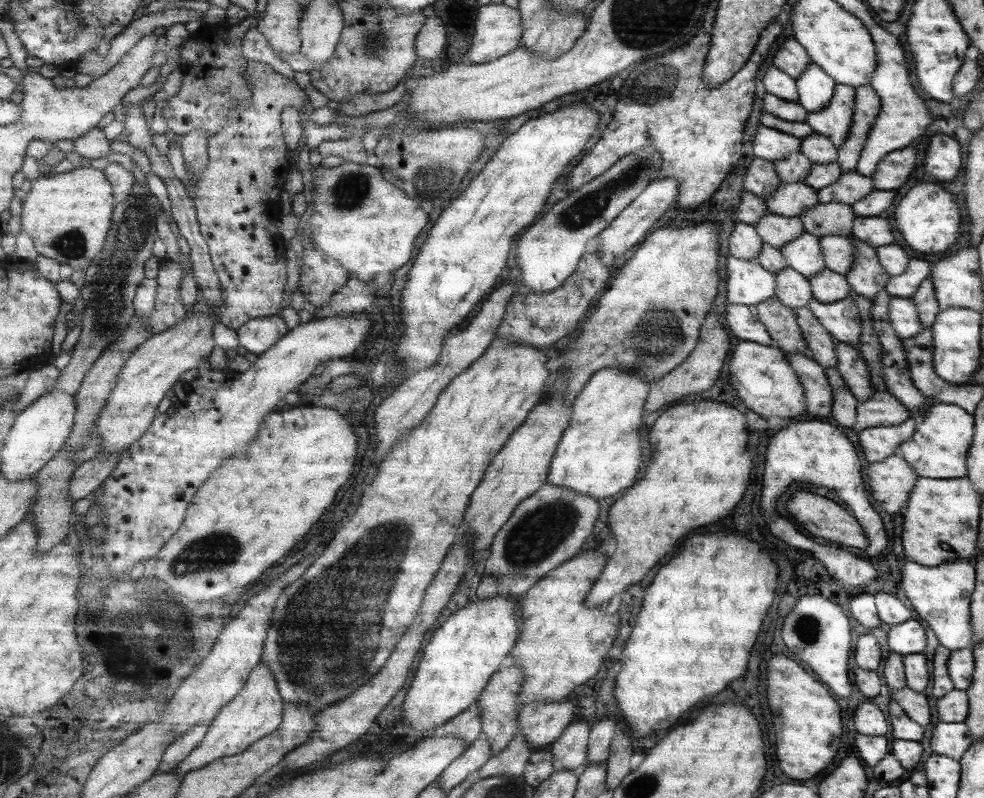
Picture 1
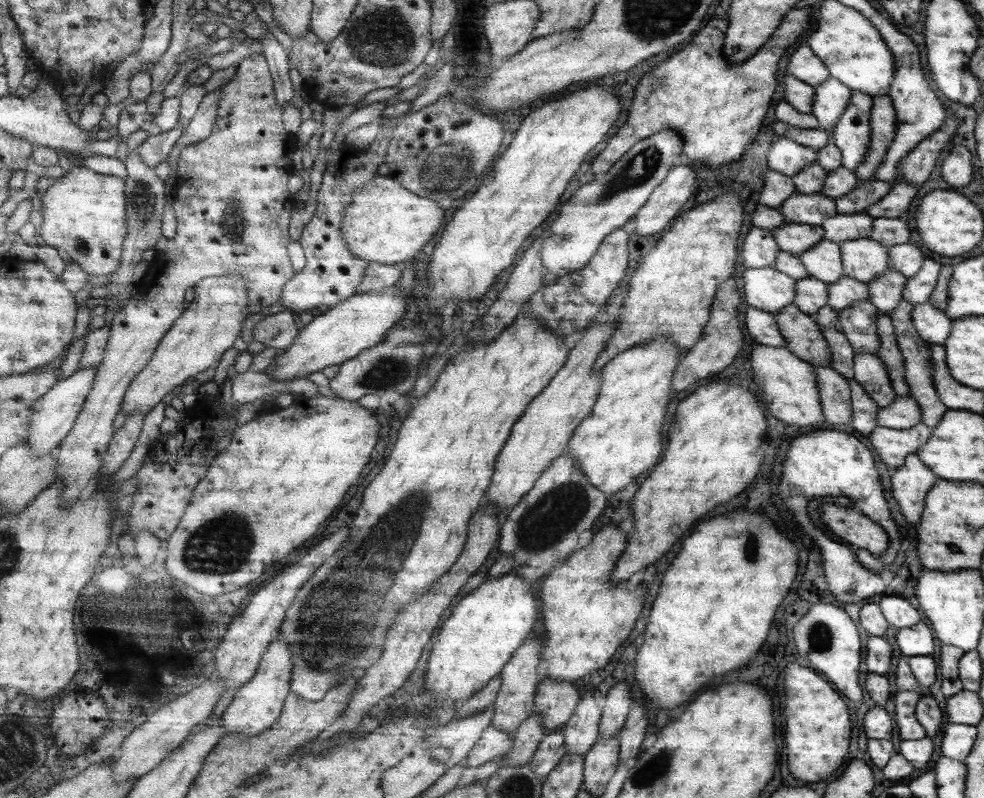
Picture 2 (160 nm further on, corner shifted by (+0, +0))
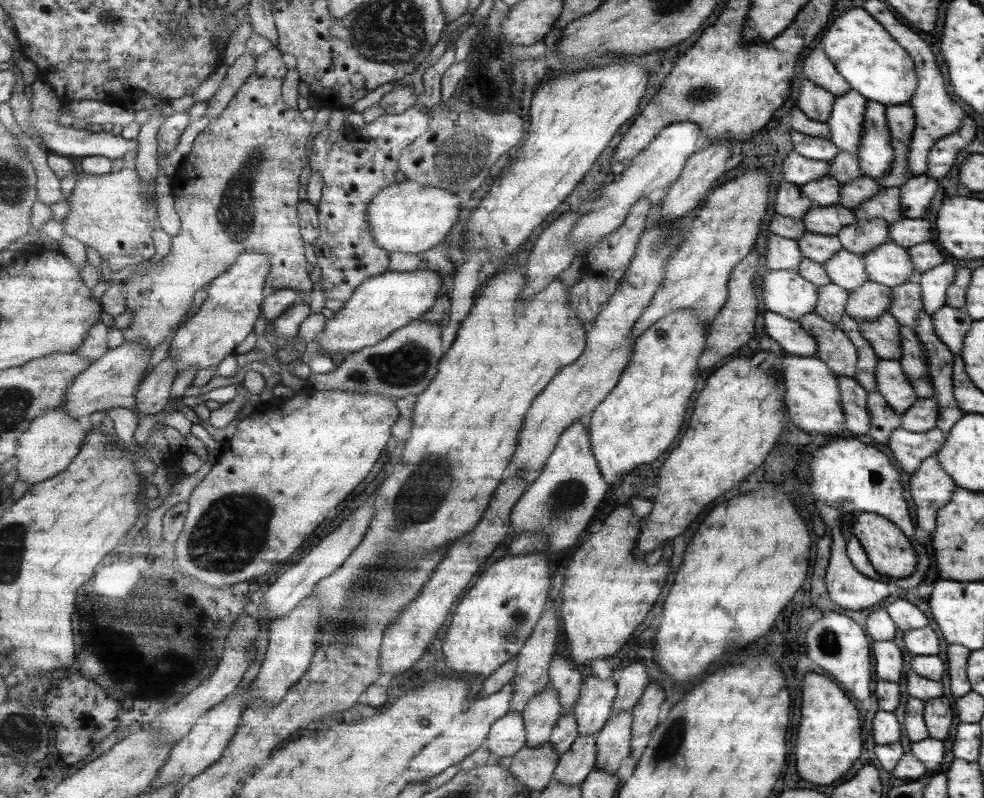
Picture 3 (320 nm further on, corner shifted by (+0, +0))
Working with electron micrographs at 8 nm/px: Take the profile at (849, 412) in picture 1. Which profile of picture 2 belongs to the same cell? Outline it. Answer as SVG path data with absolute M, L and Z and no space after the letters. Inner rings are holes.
M855 379L847 381L852 391L852 430L866 438L878 425L877 413L880 407L871 400L866 390L863 390L863 387Z

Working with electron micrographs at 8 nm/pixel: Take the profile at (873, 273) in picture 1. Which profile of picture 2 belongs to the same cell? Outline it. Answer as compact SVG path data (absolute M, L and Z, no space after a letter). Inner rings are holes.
M889 268L881 273L871 282L867 282L869 302L885 315L897 307L898 302L902 300L902 292L905 286L906 278Z

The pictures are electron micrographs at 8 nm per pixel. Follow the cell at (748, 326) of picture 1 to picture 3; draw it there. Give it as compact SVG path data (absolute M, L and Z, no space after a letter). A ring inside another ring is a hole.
M767 310L763 317L766 334L775 340L786 354L816 356L817 341L799 322Z

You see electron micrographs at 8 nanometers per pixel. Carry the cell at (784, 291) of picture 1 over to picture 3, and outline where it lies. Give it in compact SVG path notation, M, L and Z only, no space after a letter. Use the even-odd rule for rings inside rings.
M831 282L823 286L817 286L816 291L819 296L817 297L817 304L813 313L820 315L822 319L834 325L840 324L841 317L846 314L845 305L848 302L849 292L844 287L837 286Z

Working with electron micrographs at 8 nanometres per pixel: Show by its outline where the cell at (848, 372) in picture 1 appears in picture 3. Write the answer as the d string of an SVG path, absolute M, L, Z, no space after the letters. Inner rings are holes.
M879 359L875 365L875 380L877 392L898 415L905 413L919 399L899 361Z

